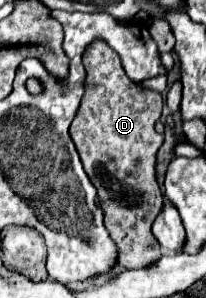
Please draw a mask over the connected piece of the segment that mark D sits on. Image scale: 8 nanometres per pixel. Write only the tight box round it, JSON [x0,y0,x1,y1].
[70,41,164,269]

